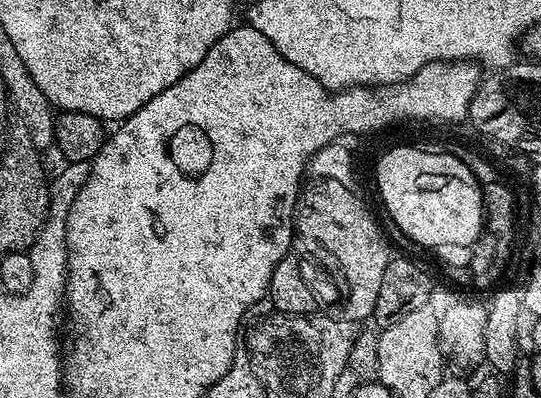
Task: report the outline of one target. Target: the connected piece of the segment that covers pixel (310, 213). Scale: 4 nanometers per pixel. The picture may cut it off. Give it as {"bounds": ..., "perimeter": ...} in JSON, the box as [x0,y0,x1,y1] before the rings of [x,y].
{"bounds":[293,181,393,323],"perimeter":[[[315,181],[308,184],[299,194],[295,203],[293,233],[297,245],[304,249],[315,261],[320,261],[331,272],[335,285],[339,288],[339,297],[343,300],[342,316],[352,323],[360,323],[374,314],[377,307],[377,295],[381,291],[381,278],[385,267],[391,261],[393,250],[387,246],[387,237],[381,226],[375,222],[371,209],[358,197],[352,186],[342,185],[336,181]]]}

